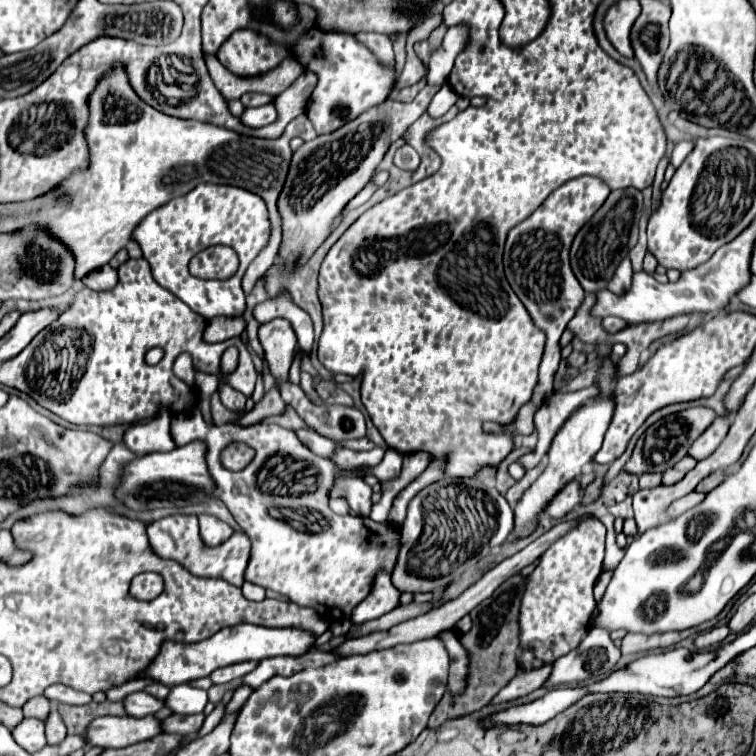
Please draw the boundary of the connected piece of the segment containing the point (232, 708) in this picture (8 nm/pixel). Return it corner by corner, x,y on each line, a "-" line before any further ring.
240,686
233,695
231,702
226,705
225,715
238,711
250,696
252,691
253,689
249,688
249,686

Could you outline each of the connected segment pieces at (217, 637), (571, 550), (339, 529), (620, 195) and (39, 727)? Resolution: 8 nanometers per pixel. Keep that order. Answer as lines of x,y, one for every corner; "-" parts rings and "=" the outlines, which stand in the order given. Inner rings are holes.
237,624
225,630
219,630
205,642
197,642
197,644
165,642
165,646
161,648
161,654
151,662
145,676
151,676
155,682
161,682
165,686
177,686
197,678
205,678
221,666
247,662
247,660
259,662
263,658
275,658
285,654
305,654
313,646
313,642
315,638
309,638
309,634
301,634
301,630
273,630
265,626
=
589,518
573,528
565,538
557,540
541,558
537,568
529,574
527,588
521,600
521,646
535,650
537,662
529,668
539,668
567,650
577,648
583,638
583,624
593,612
593,586
603,572
605,556
605,526
597,518
-
545,644
545,648
541,648
=
195,410
191,416
173,418
171,422
173,440
177,446
185,446
191,440
203,438
209,446
207,462
209,472
217,484
217,492
221,500
233,512
237,524
251,540
251,558
247,566
247,580
259,584
263,588
271,588
277,594
287,596
299,606
311,606
317,614
329,622
339,622
341,618
349,620
355,606
367,598
377,572
391,574
397,564
397,554
401,546
399,532
389,522
373,522
371,518
361,516
339,516
329,508
329,492
337,484
339,474
343,470
329,462
327,458
315,456
295,432
287,432
277,424
253,424
253,426
239,426
239,424
223,424
223,426
205,426
201,412
-
231,442
243,442
255,450
255,458
239,472
227,470
221,462
221,452
=
637,188
613,190
597,214
577,232
571,246
571,266
579,284
587,294
607,288
607,282
613,278
615,268
637,244
639,218
643,212
643,192
=
23,718
15,728
13,728
13,738
17,744
21,744
21,748
25,748
27,752
37,752
41,750
47,740
45,740
45,722
37,720
37,718

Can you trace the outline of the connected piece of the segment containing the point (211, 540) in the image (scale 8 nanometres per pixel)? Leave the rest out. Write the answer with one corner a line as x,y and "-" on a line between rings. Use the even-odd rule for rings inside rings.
201,514
199,516
199,526
201,526
201,538
207,546
217,546
217,544
223,544
231,534
231,526
221,522
219,518
213,518
213,516
207,516
207,514

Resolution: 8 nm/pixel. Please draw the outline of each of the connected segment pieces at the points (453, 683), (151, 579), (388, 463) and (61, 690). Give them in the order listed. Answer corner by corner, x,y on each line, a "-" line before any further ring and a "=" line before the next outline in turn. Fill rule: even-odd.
445,630
441,634
437,634
445,648
449,650
449,682
447,682
447,690
451,694
461,694
467,686
467,678
469,678
469,652
461,646
459,642
459,634
455,630
=
145,572
133,578
129,594
137,600
153,600
161,594
163,590
163,578
155,572
=
387,450
385,452
385,458
381,460
381,464
377,466
363,466
363,468
355,468
353,474
355,476
367,476
367,474
373,474
379,478
379,482
387,482
387,480
393,480
401,474
401,468
403,464
403,454
395,452
395,450
=
53,684
45,690
45,696
51,700
51,702
65,702
65,704
89,704
91,702
91,694
85,694
85,692
77,692
69,686
63,686
63,684

